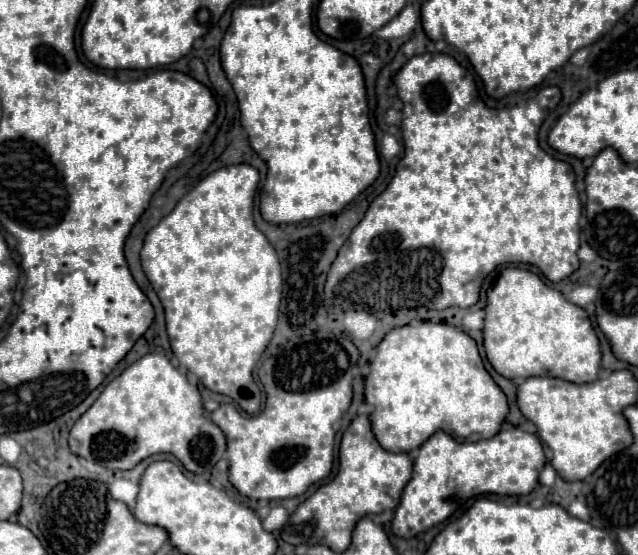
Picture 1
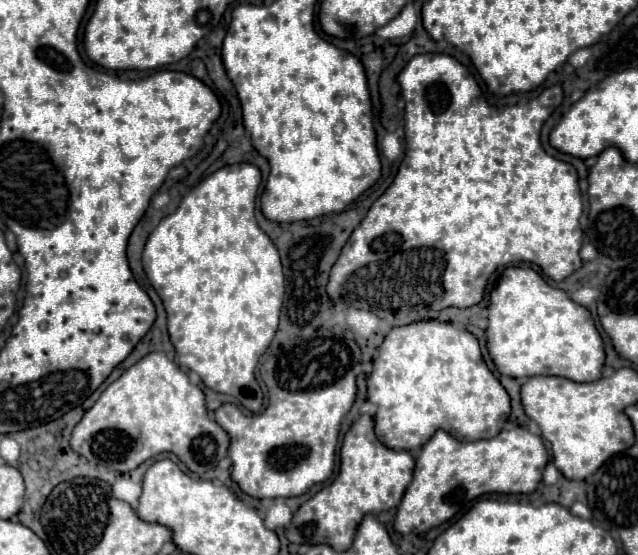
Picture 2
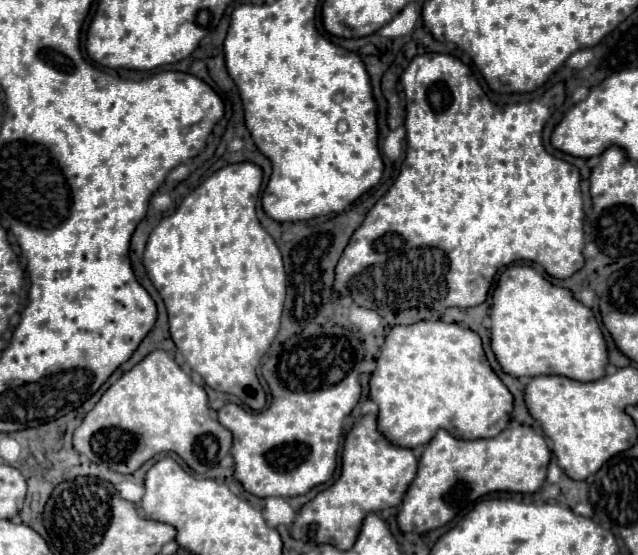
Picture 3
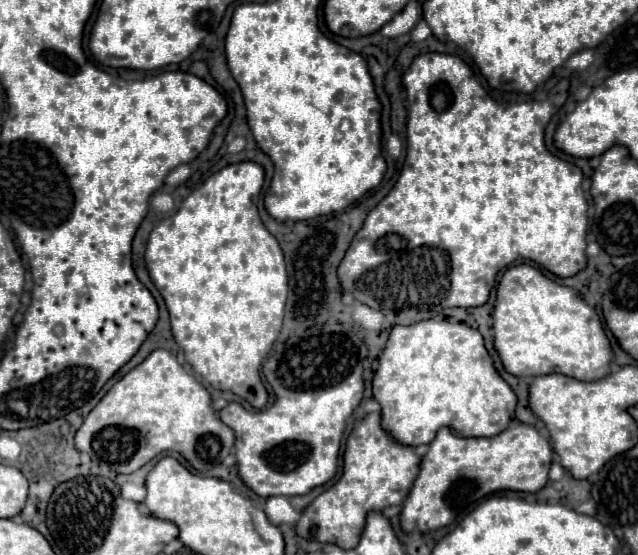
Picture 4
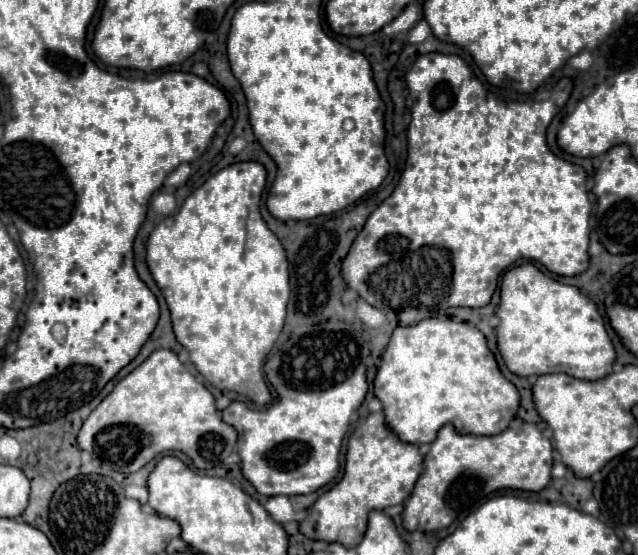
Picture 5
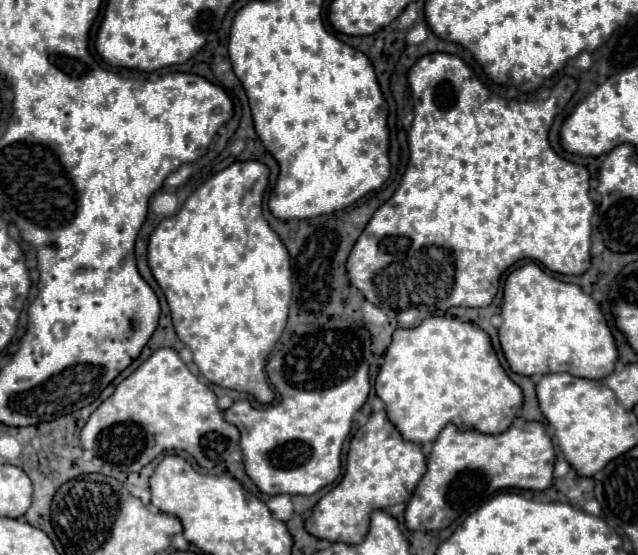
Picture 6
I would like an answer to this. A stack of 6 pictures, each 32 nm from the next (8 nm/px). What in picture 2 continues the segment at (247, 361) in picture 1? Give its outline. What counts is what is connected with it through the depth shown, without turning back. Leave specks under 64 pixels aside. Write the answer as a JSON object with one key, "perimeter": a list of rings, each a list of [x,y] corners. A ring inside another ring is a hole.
{"perimeter":[[[248,162],[220,168],[186,194],[170,216],[160,220],[148,236],[142,254],[144,272],[164,302],[168,334],[180,356],[180,364],[196,372],[208,388],[234,396],[252,412],[260,412],[264,402],[254,370],[278,330],[284,300],[284,272],[278,248],[254,216],[260,180],[260,170]]]}

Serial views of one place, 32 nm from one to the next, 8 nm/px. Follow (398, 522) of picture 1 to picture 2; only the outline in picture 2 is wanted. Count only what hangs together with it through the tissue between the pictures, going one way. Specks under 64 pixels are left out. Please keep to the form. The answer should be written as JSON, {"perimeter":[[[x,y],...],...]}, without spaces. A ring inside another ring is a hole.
{"perimeter":[[[504,428],[498,436],[476,442],[460,442],[440,430],[422,446],[414,480],[398,506],[394,528],[400,534],[422,534],[448,522],[466,502],[484,494],[530,494],[542,482],[546,464],[544,440],[524,428]]]}

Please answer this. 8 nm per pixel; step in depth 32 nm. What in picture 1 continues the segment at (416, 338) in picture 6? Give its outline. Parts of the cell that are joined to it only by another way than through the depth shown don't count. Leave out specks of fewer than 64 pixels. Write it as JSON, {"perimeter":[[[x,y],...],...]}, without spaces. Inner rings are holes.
{"perimeter":[[[414,322],[394,328],[384,336],[376,348],[376,358],[370,362],[370,374],[366,376],[366,402],[376,408],[370,416],[374,436],[390,452],[414,452],[438,430],[466,442],[492,438],[508,414],[506,394],[488,374],[474,338],[462,328],[434,322]]]}

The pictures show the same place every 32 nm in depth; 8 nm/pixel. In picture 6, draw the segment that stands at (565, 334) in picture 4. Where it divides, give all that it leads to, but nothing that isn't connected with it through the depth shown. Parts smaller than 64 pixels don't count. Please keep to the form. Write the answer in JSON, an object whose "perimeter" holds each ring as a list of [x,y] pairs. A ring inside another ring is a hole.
{"perimeter":[[[534,262],[508,276],[502,320],[498,334],[504,356],[510,368],[522,376],[568,372],[580,378],[604,378],[618,362],[616,340],[600,304],[580,286],[550,276]]]}

